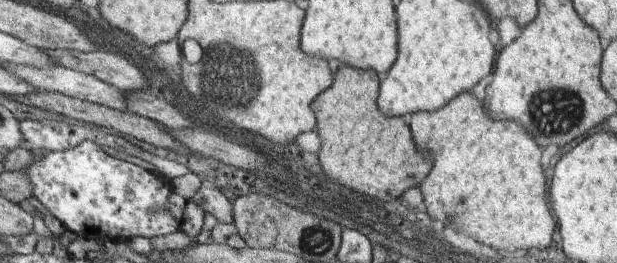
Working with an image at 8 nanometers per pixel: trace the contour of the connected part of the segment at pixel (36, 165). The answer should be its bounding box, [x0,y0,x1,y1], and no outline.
[25,140,178,241]

